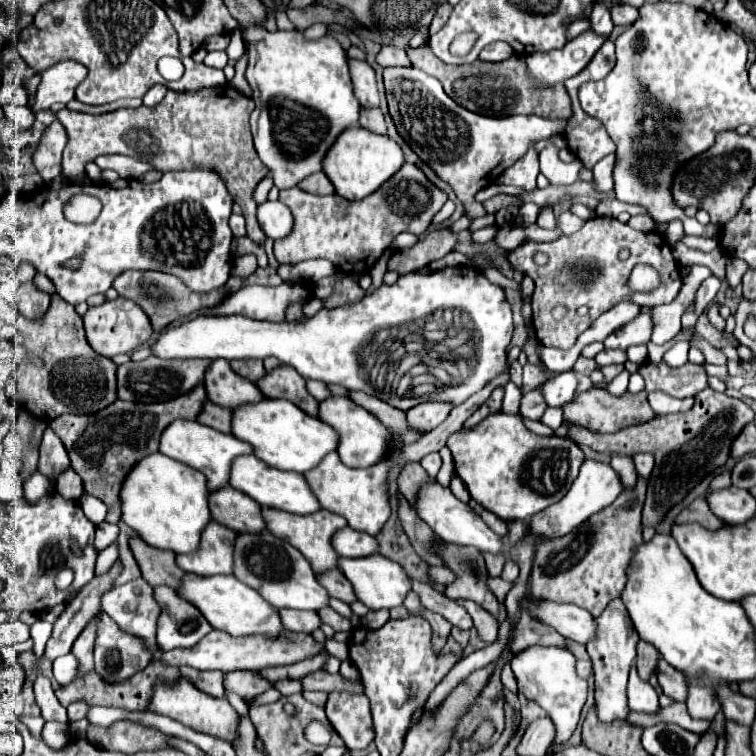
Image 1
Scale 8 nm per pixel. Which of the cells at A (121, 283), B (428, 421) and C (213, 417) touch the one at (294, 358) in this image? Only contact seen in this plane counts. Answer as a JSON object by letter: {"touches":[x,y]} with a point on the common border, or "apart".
{"A":{"touches":[164,329]},"B":{"touches":[429,401]},"C":"apart"}

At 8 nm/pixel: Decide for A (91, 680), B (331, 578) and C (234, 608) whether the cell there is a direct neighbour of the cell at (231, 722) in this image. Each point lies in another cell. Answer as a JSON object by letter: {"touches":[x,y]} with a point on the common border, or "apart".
{"A":{"touches":[155,684]},"B":"apart","C":"apart"}

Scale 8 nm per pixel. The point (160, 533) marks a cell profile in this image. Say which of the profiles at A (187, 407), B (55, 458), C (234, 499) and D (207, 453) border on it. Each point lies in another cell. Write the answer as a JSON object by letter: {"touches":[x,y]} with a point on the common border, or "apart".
{"A":{"touches":[125,476]},"B":"apart","C":{"touches":[208,507]},"D":{"touches":[187,465]}}

